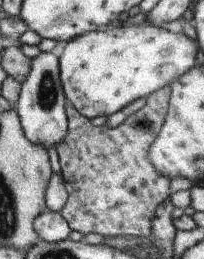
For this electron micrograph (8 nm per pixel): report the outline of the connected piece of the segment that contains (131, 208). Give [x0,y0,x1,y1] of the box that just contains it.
[55,86,170,237]

